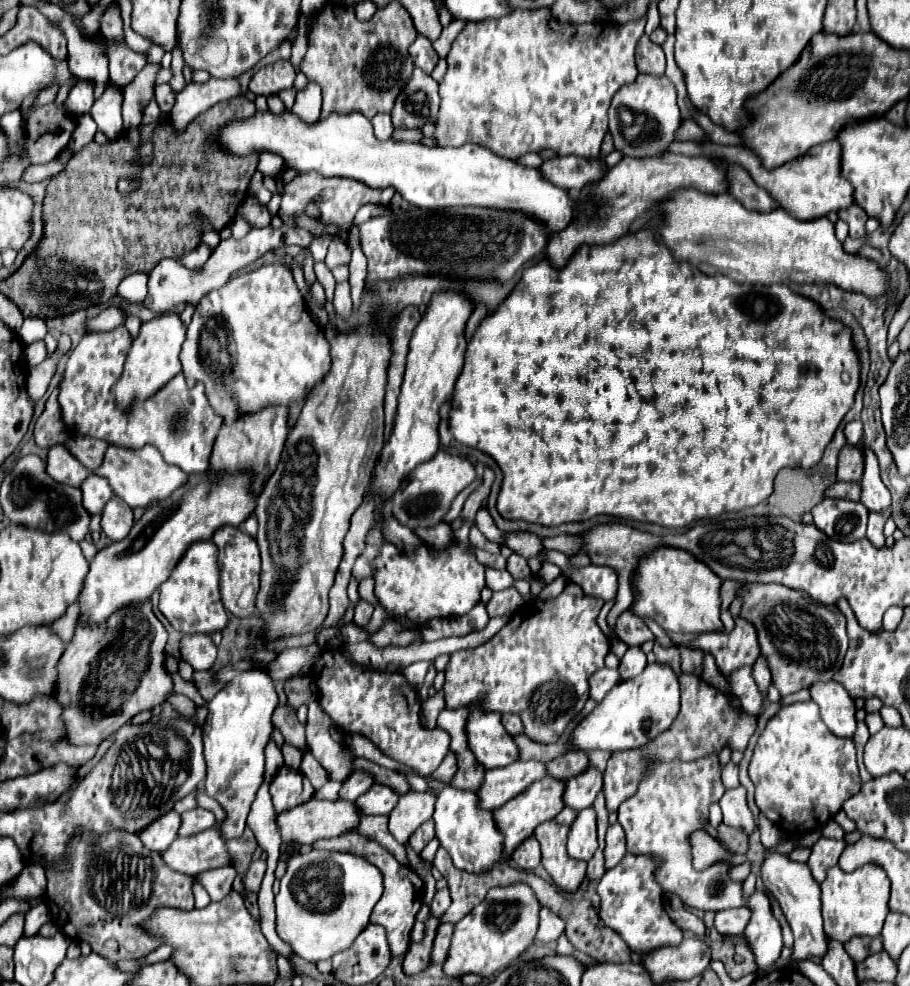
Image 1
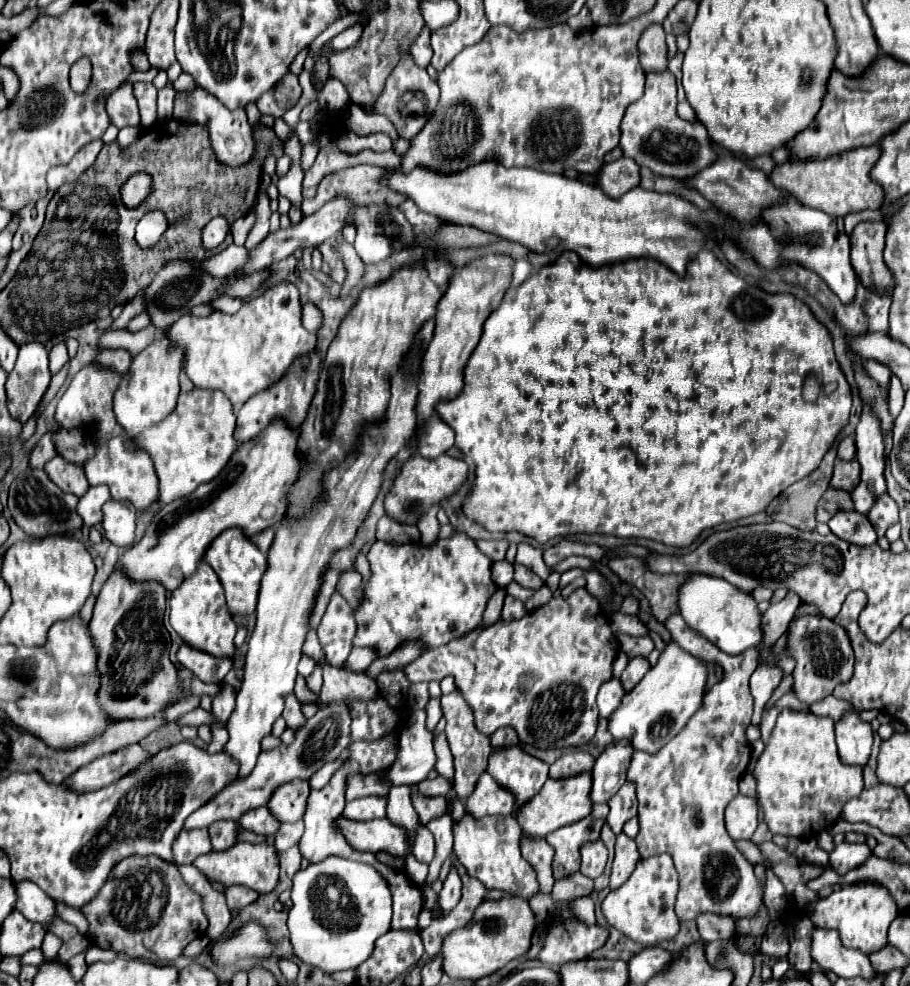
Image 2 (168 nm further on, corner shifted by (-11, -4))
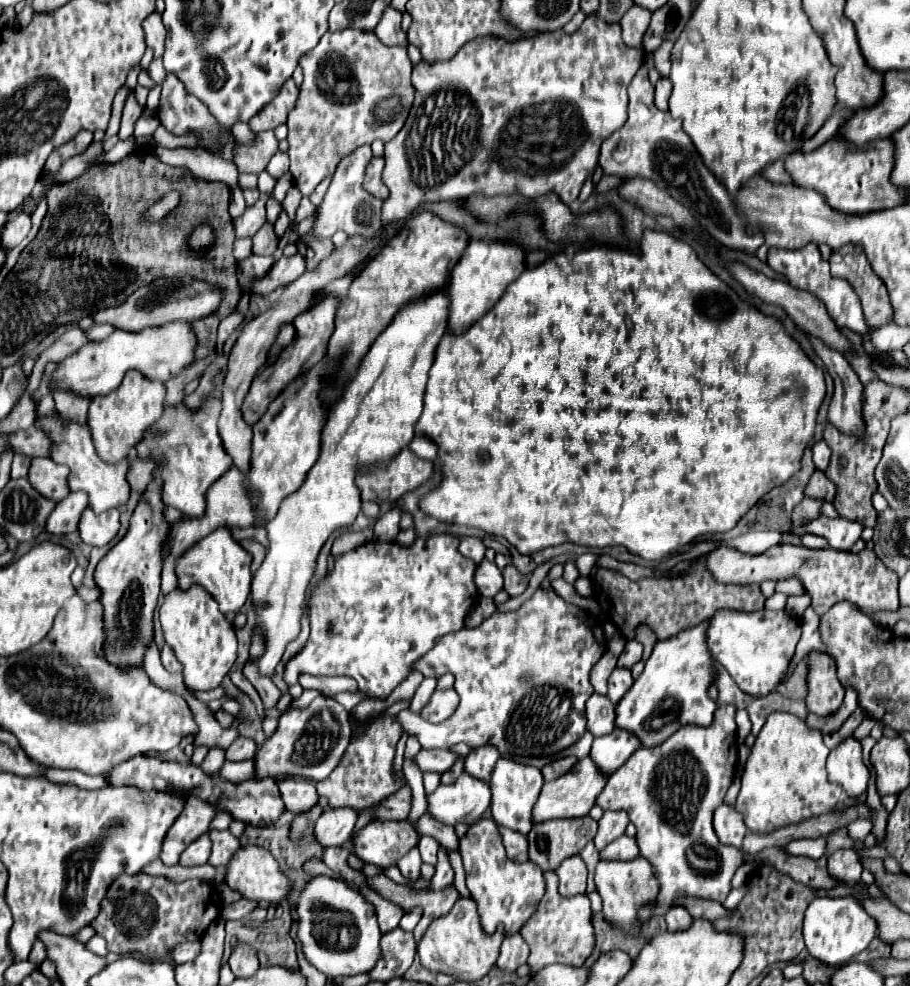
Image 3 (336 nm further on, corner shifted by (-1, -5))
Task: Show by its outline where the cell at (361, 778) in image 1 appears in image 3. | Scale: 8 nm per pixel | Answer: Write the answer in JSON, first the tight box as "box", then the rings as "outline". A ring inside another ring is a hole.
{"box":[415,749,459,773],"outline":[[[421,749],[419,755],[415,757],[419,769],[425,771],[437,771],[437,773],[445,773],[455,761],[459,759],[457,753],[453,751],[441,751],[441,749]]]}

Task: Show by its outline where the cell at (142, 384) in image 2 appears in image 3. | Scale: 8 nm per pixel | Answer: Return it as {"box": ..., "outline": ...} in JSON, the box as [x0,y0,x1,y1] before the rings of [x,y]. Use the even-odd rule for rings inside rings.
{"box":[87,371,165,463],"outline":[[[129,371],[123,383],[105,397],[93,397],[87,411],[87,425],[91,431],[93,445],[105,463],[117,463],[125,459],[131,449],[141,443],[145,431],[155,425],[165,409],[165,385],[151,381],[137,371]]]}

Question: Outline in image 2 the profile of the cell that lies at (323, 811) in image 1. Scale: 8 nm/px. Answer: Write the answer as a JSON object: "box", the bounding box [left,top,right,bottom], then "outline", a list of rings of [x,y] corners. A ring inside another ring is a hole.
{"box":[335,814,407,856],"outline":[[[343,814],[335,820],[335,828],[343,832],[345,840],[359,852],[379,852],[385,850],[393,856],[407,854],[407,834],[393,826],[387,818],[383,820],[347,820]]]}

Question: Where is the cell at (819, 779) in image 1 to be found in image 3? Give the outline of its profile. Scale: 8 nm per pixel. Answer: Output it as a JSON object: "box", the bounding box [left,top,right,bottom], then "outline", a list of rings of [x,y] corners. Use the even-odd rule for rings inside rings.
{"box":[737,713,843,833],"outline":[[[771,713],[751,747],[741,775],[737,809],[743,813],[747,829],[771,833],[785,825],[829,813],[839,803],[843,791],[827,781],[827,755],[829,749],[823,743],[821,731],[807,727],[805,721],[791,713]]]}

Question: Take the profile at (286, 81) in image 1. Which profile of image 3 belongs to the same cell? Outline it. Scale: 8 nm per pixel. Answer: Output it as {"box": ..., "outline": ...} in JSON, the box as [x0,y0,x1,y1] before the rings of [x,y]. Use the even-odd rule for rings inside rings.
{"box":[249,79,299,133],"outline":[[[289,79],[283,89],[279,91],[279,95],[261,111],[257,113],[251,121],[249,121],[249,127],[253,133],[261,133],[261,131],[273,131],[277,125],[285,123],[287,121],[287,115],[289,111],[295,107],[297,103],[297,97],[299,97],[299,89],[297,85],[293,83],[293,79]]]}

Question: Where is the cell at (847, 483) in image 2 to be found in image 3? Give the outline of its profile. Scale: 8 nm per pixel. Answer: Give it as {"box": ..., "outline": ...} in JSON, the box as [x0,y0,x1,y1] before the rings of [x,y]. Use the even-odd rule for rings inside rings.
{"box":[805,471,835,501],"outline":[[[815,471],[809,479],[809,483],[805,485],[805,497],[813,497],[813,499],[821,499],[821,501],[833,501],[835,497],[835,485],[825,477],[823,471]]]}

